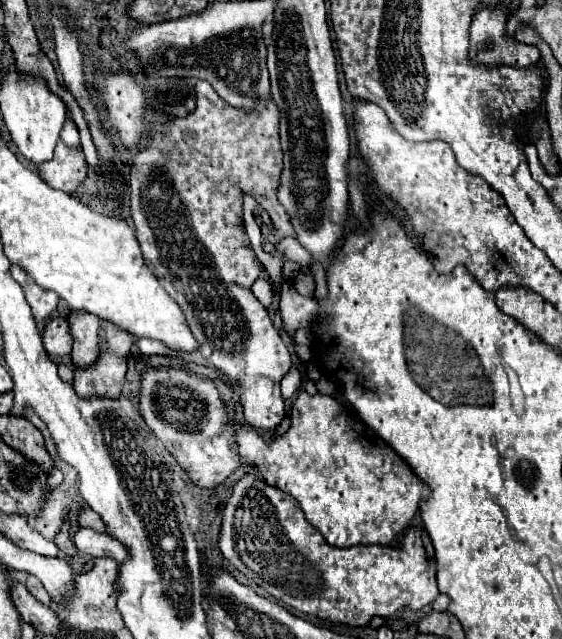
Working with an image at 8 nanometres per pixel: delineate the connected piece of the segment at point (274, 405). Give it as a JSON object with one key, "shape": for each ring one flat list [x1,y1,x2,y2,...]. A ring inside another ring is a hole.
{"shape":[[197,82,195,104,195,110,183,118,153,124,147,146,133,158,129,186,135,238,141,246,145,264,167,294,181,306,193,336,201,344,201,354,209,364,221,370,239,392,247,424,257,430,275,430,285,418,279,382,291,368,291,352,283,344,267,310,251,292,263,264,257,260,245,232,243,196,253,196,271,216,271,230,263,236,263,242,277,244,287,236,295,238,291,218,277,200,283,172,283,154,279,146,281,112,271,98,265,98,265,102,259,98,253,110,237,110,229,106,209,82]]}

